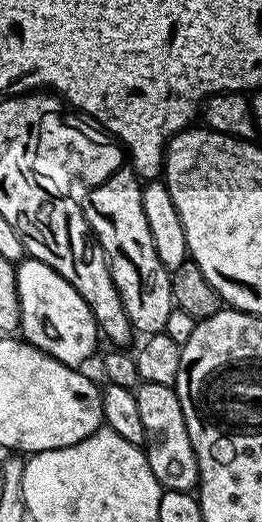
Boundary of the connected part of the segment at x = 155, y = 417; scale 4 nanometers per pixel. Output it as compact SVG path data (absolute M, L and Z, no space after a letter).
M141 382L138 398L144 430L143 446L154 477L164 491L192 491L199 484L200 470L190 445L190 433L186 433L186 421L182 417L182 405L175 386Z

